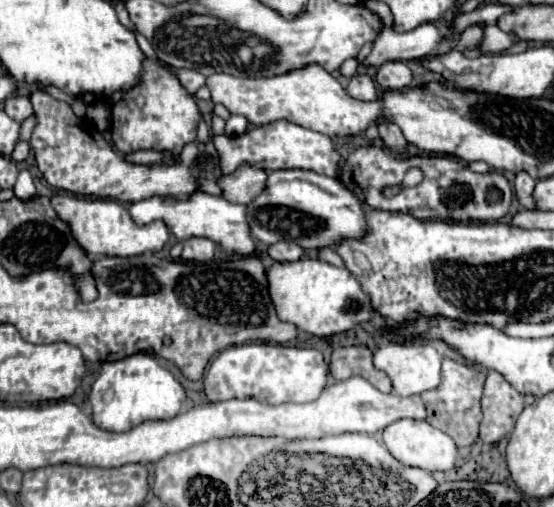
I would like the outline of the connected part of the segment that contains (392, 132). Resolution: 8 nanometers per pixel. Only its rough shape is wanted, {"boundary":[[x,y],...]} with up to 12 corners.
{"boundary":[[380,119],[378,131],[386,147],[406,151],[406,139],[398,125]]}

